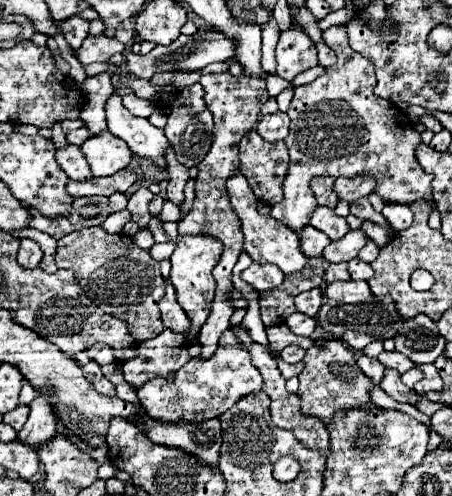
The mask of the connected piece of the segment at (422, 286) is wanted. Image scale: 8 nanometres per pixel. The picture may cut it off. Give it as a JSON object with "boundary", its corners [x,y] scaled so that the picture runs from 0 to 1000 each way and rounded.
{"boundary":[[[920,542],[909,554],[909,577],[929,587],[949,585],[960,573],[958,556],[938,542]]]}

